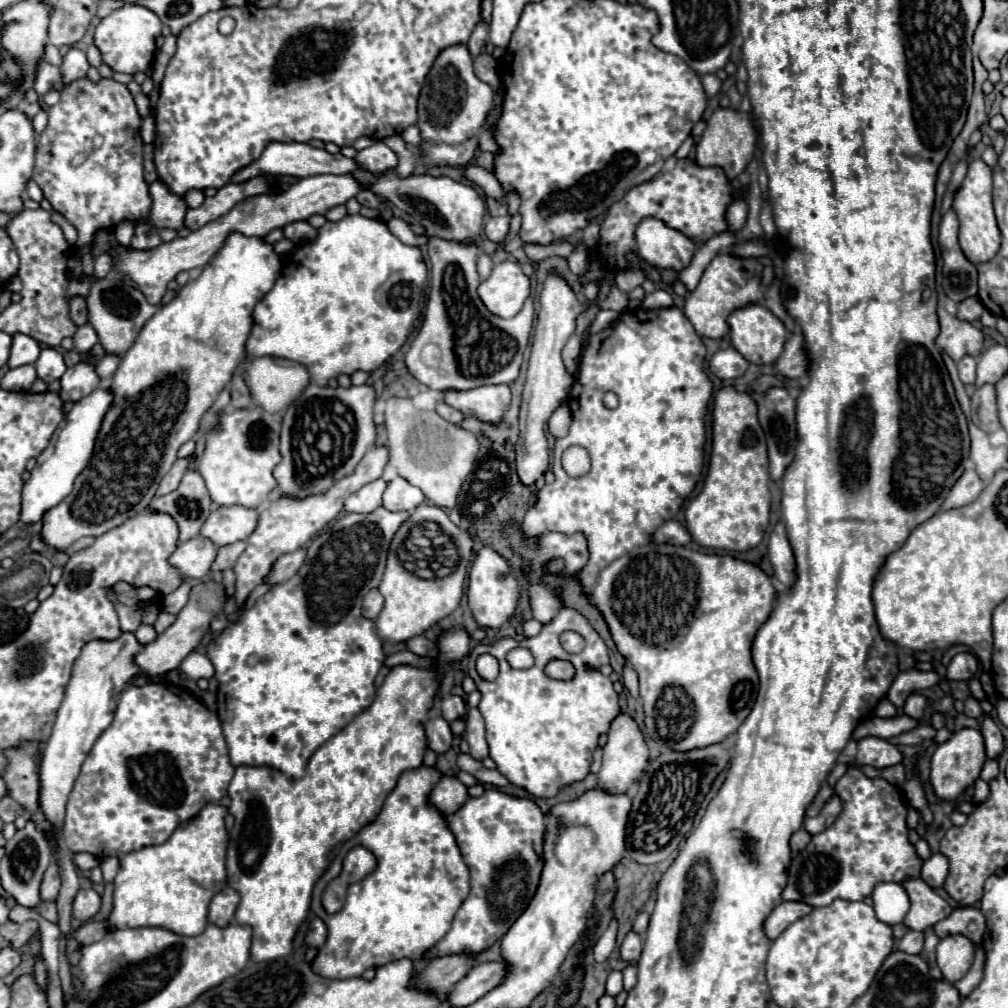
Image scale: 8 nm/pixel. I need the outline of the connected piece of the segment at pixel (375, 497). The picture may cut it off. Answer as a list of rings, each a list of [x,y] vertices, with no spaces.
[[[382,478],[362,486],[358,492],[350,494],[346,498],[346,512],[362,512],[362,514],[368,514],[368,512],[374,512],[376,508],[382,506],[382,494],[386,490],[386,482]]]

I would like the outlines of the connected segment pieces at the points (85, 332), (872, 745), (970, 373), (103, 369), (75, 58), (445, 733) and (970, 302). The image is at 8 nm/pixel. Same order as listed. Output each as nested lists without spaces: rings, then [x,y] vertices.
[[[84,324],[84,326],[80,326],[76,330],[72,340],[74,340],[74,350],[84,354],[84,352],[88,352],[98,342],[98,334],[94,332],[94,328],[90,324]]]
[[[864,738],[858,742],[856,764],[870,764],[876,770],[884,770],[902,762],[902,752],[898,746],[882,738]]]
[[[964,356],[958,362],[958,372],[960,372],[960,380],[964,384],[974,384],[974,378],[976,378],[976,358],[974,356]]]
[[[106,354],[106,356],[102,358],[102,362],[98,364],[98,376],[100,376],[100,378],[110,378],[110,376],[116,372],[118,364],[120,364],[120,356],[116,356],[116,354]]]
[[[70,48],[60,64],[60,72],[62,72],[62,84],[70,84],[74,80],[80,80],[86,76],[90,64],[86,60],[86,54],[82,50]]]
[[[432,716],[426,722],[426,738],[428,738],[428,746],[436,752],[442,754],[450,748],[452,744],[452,732],[450,732],[450,724],[442,718],[442,716]]]
[[[968,298],[968,300],[960,302],[960,304],[958,304],[958,308],[960,308],[958,318],[968,320],[968,322],[978,320],[978,318],[980,318],[980,314],[982,314],[982,310],[984,310],[984,306],[980,304],[980,300],[978,300],[978,298]]]

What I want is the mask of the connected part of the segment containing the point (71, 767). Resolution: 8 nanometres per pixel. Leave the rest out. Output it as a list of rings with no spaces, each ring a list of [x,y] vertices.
[[[122,632],[118,640],[90,640],[74,662],[40,768],[40,808],[58,832],[62,828],[66,800],[72,792],[74,780],[78,778],[82,760],[86,760],[86,752],[90,752],[94,740],[110,726],[116,698],[122,694],[128,678],[138,674],[138,666],[132,658],[140,648],[142,646],[132,632]]]

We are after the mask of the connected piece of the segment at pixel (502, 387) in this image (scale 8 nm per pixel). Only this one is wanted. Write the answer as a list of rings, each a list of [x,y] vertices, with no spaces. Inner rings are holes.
[[[506,384],[482,386],[466,392],[442,392],[444,402],[468,416],[476,416],[484,422],[500,422],[504,410],[510,404],[510,388]]]

